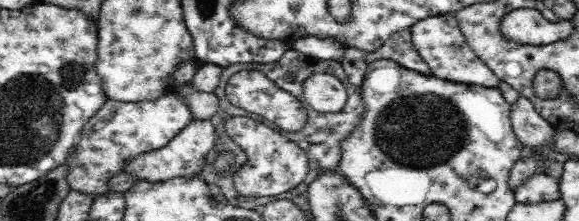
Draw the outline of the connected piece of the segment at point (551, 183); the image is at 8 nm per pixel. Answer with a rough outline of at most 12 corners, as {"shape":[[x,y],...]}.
{"shape":[[531,175],[513,192],[526,204],[561,198],[559,180]]}

